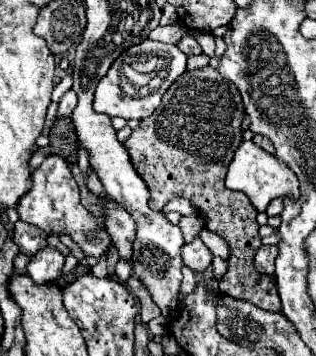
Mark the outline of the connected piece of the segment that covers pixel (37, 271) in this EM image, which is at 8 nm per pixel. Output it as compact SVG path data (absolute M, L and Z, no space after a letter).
M44 247L40 249L32 259L26 269L26 273L36 281L36 283L52 283L58 279L58 275L64 269L64 255L56 247Z

